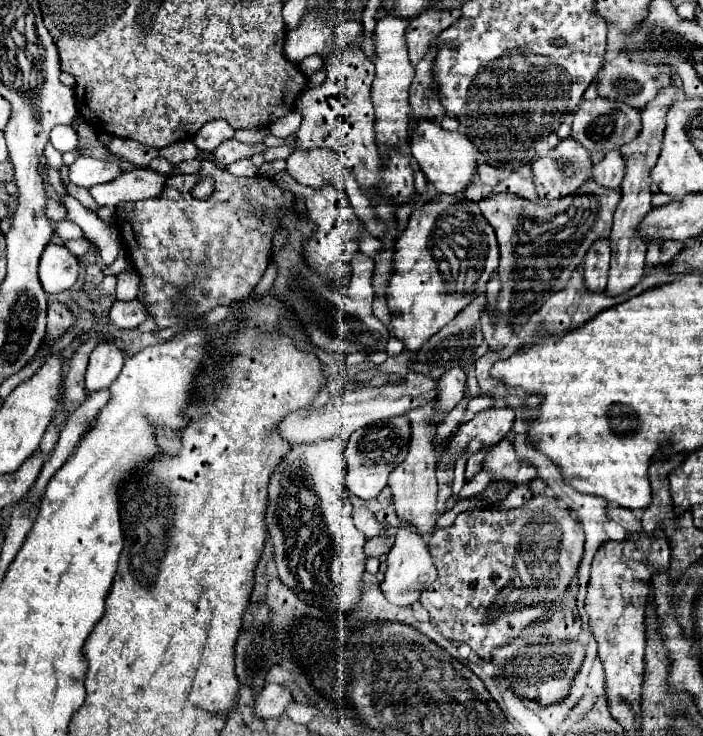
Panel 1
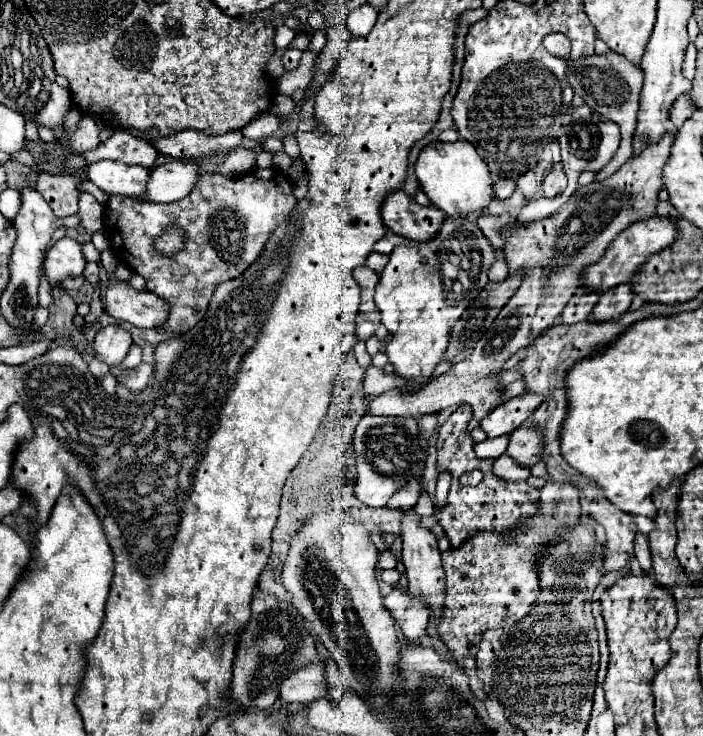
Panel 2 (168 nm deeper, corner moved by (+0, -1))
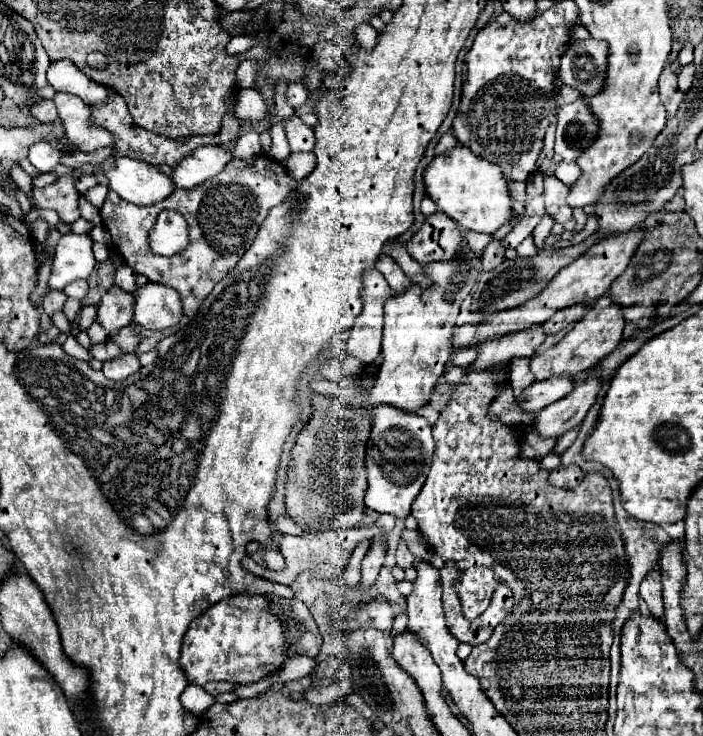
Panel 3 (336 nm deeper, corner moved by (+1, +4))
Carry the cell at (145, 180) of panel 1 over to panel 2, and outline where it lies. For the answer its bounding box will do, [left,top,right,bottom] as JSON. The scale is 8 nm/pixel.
[140,160,200,202]

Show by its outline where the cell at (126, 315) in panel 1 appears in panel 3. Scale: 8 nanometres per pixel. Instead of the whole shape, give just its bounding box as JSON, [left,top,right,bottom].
[133,283,183,329]

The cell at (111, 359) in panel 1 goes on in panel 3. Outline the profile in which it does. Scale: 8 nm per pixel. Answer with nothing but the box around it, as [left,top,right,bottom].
[97,291,131,335]

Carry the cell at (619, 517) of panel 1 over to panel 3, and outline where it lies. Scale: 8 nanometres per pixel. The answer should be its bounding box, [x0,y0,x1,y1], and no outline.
[641,569,663,617]

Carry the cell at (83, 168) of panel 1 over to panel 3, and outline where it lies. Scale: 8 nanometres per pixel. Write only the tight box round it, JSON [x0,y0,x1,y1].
[101,157,173,205]

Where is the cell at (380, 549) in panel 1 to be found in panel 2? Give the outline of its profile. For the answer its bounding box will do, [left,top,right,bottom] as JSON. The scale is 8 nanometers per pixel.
[377,550,398,569]

